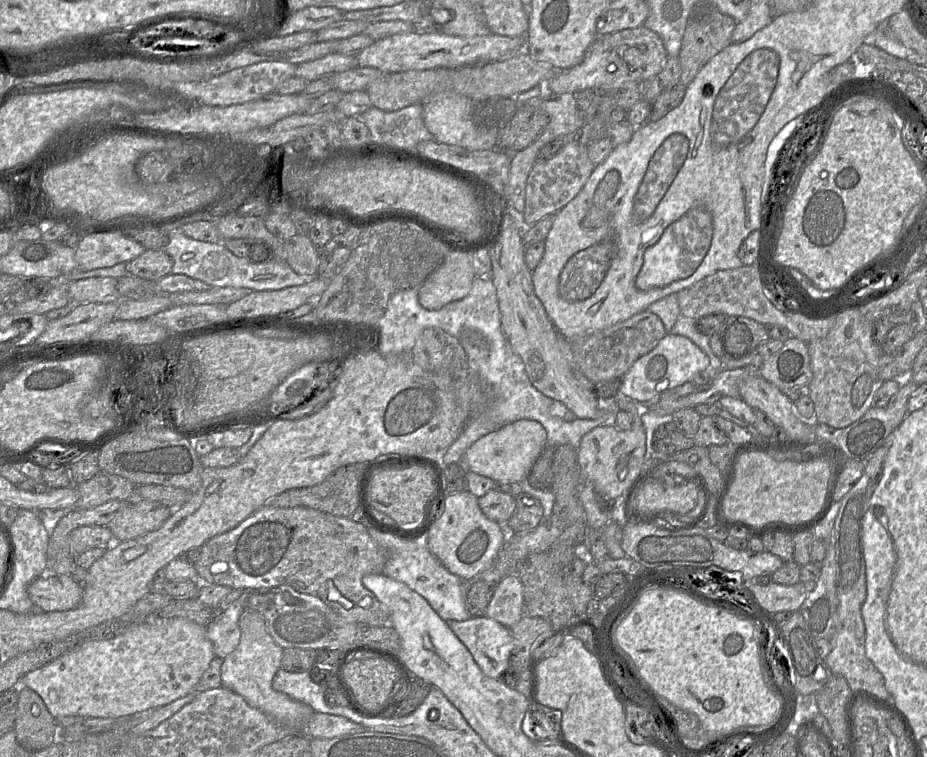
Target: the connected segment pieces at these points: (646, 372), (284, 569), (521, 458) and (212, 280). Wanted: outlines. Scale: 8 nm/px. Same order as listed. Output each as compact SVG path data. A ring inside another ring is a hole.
M666 333L666 335L658 342L656 347L636 360L631 368L621 378L620 393L641 404L649 404L656 400L661 394L691 381L695 374L709 368L709 356L707 356L695 343L687 337Z
M298 506L293 508L261 507L233 529L214 536L205 542L201 546L201 554L197 562L194 564L194 567L200 577L201 583L203 584L225 585L232 589L266 588L286 584L293 587L300 593L320 598L334 612L338 613L348 621L358 623L360 625L383 626L390 623L389 609L377 600L373 592L364 587L362 584L362 578L365 574L382 573L385 564L386 551L369 535L367 525L354 521L351 518L336 516L313 508Z
M518 420L504 425L475 441L464 453L461 463L468 471L475 472L498 482L520 483L529 473L542 452L547 433L534 420Z
M172 231L165 252L173 259L171 274L183 274L211 287L249 288L253 291L279 290L310 282L316 276L299 275L283 259L275 257L267 263L250 263L231 253L223 243L192 239L179 231Z

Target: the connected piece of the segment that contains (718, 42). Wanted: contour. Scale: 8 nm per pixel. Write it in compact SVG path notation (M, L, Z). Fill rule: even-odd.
M697 2L689 15L680 50L681 76L680 83L685 87L693 81L703 66L716 54L727 47L736 27L735 20L721 13L709 2Z

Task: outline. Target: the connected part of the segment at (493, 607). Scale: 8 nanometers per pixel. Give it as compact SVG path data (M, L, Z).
M508 573L497 584L485 616L510 628L523 617L523 586L516 573Z

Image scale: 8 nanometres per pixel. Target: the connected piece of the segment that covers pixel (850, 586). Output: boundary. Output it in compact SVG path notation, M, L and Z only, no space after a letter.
M864 473L848 493L839 500L840 508L829 536L829 543L835 552L835 588L838 597L836 632L831 639L828 639L831 643L831 652L824 660L833 675L843 677L851 690L863 688L882 698L891 698L882 674L866 656L866 632L861 614L867 594L866 565L863 553L864 515L879 481L880 476L869 476Z

